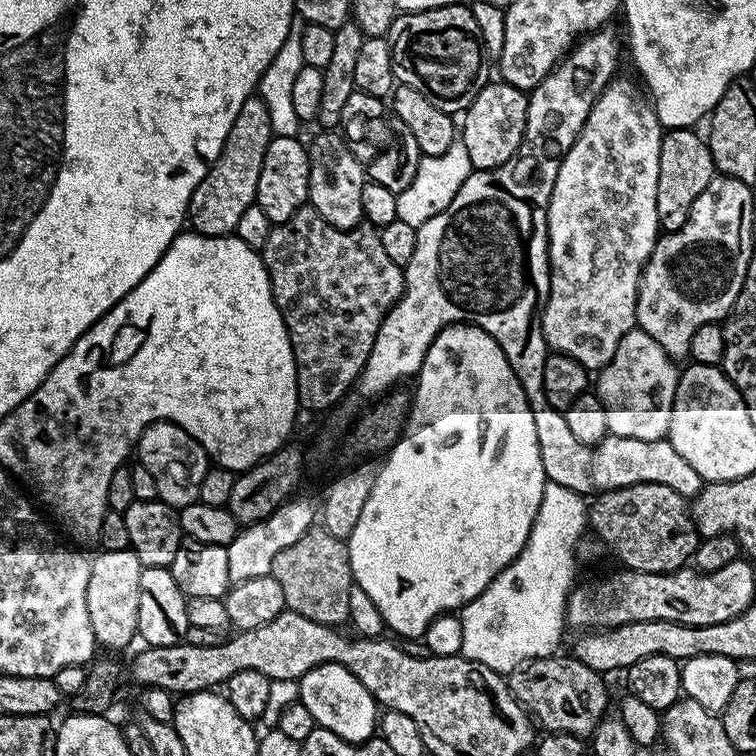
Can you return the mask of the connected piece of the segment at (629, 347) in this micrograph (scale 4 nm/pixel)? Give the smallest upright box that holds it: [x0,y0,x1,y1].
[598,327,678,440]

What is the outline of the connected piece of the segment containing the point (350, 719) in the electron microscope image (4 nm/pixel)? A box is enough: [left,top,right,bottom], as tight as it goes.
[298,664,378,744]

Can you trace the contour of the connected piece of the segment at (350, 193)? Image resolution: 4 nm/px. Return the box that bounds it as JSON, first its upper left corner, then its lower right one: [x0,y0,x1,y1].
[307,130,366,230]

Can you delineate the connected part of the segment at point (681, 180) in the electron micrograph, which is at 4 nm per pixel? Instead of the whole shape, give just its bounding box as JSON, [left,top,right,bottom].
[658,128,716,232]

